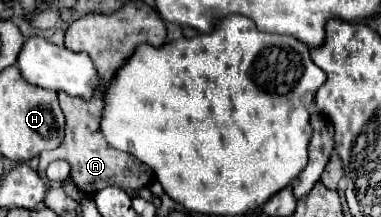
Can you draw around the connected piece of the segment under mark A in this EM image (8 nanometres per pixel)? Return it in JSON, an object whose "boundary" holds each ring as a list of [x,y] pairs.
{"boundary":[[[58,92],[60,108],[66,116],[66,134],[56,150],[44,150],[40,152],[40,164],[38,164],[38,174],[46,170],[46,166],[54,160],[66,160],[72,166],[72,180],[78,190],[82,192],[96,192],[106,186],[118,186],[126,190],[130,196],[136,196],[136,192],[144,186],[150,184],[152,180],[152,170],[136,160],[134,156],[128,156],[128,152],[120,152],[104,140],[100,132],[100,112],[102,112],[102,100],[100,96],[94,96],[92,100],[82,100],[82,98],[72,98],[66,92]]]}

